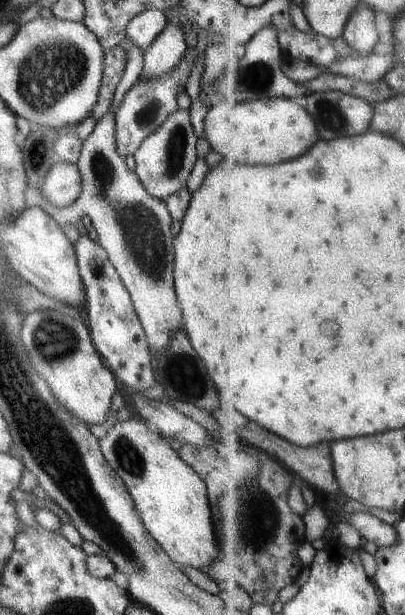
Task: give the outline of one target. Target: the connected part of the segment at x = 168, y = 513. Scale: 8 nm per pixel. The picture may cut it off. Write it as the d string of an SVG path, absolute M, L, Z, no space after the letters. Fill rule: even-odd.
M131 417L127 421L112 421L110 425L106 425L106 431L107 434L99 440L101 453L113 471L123 480L145 529L157 541L160 548L178 566L189 565L200 570L217 561L219 549L211 525L208 493L199 475L167 444L166 438L142 420Z

